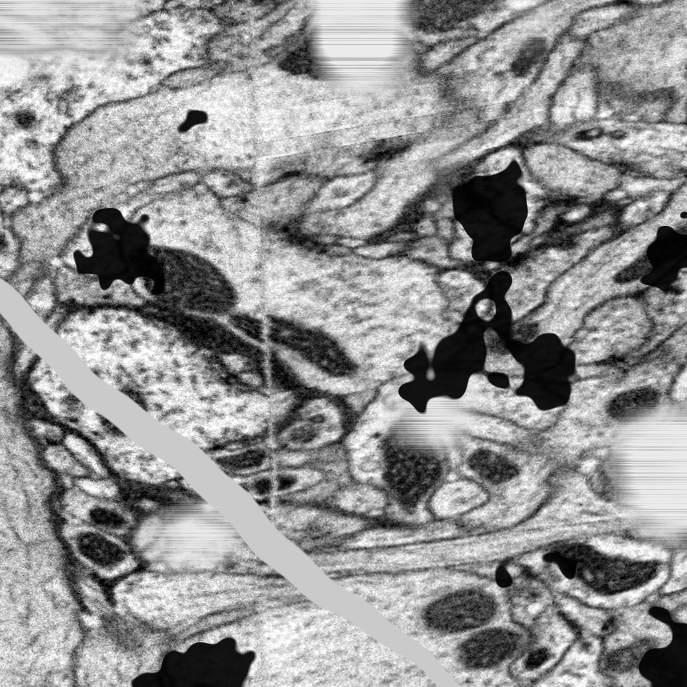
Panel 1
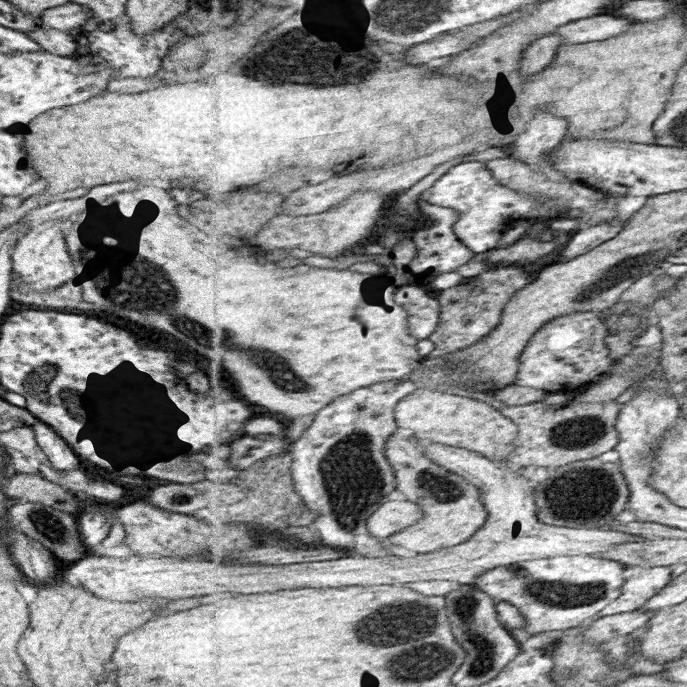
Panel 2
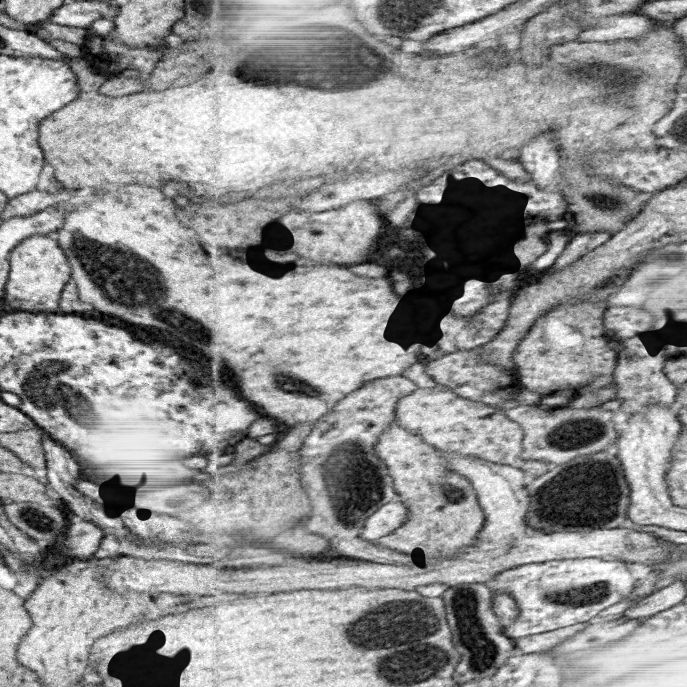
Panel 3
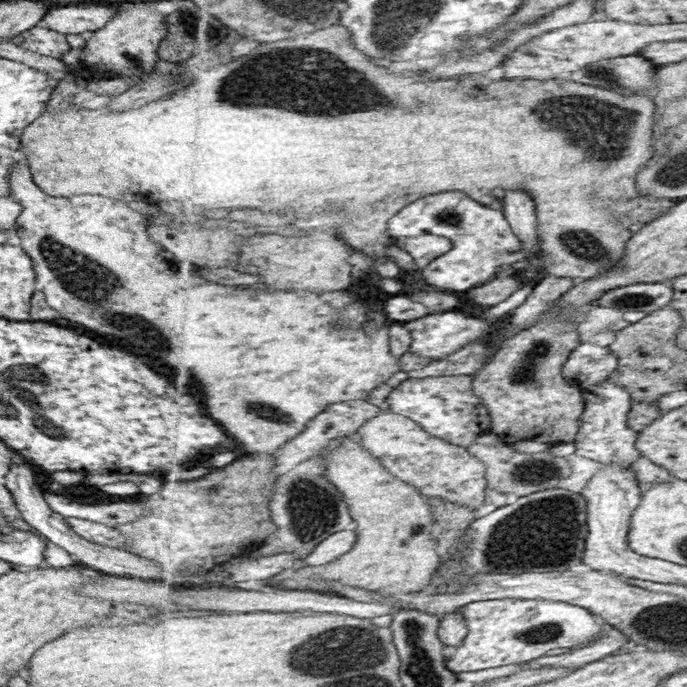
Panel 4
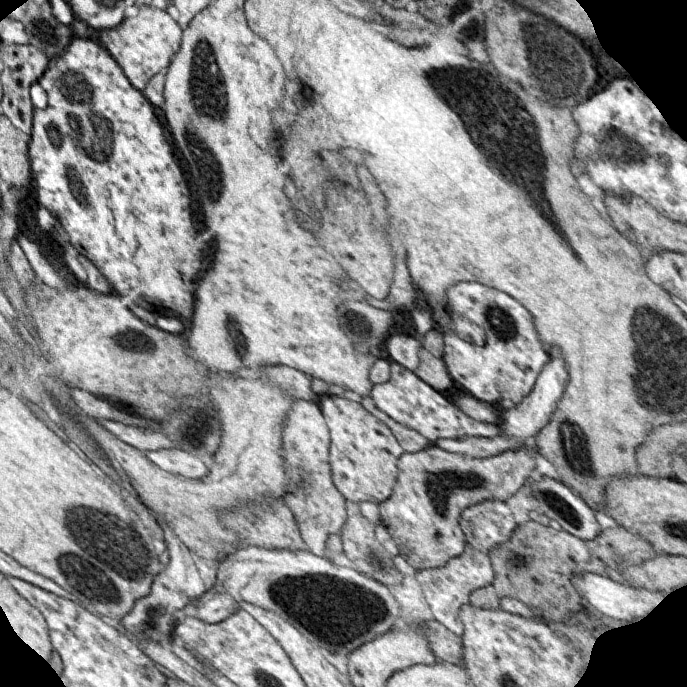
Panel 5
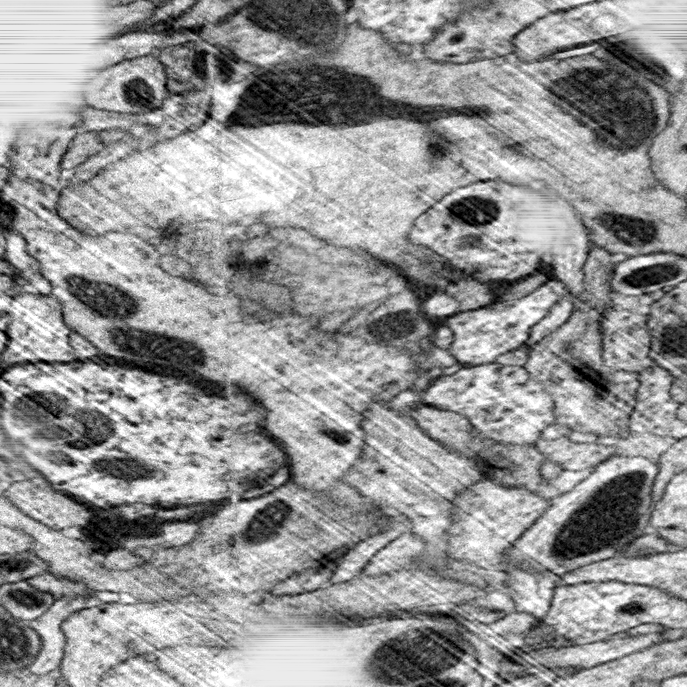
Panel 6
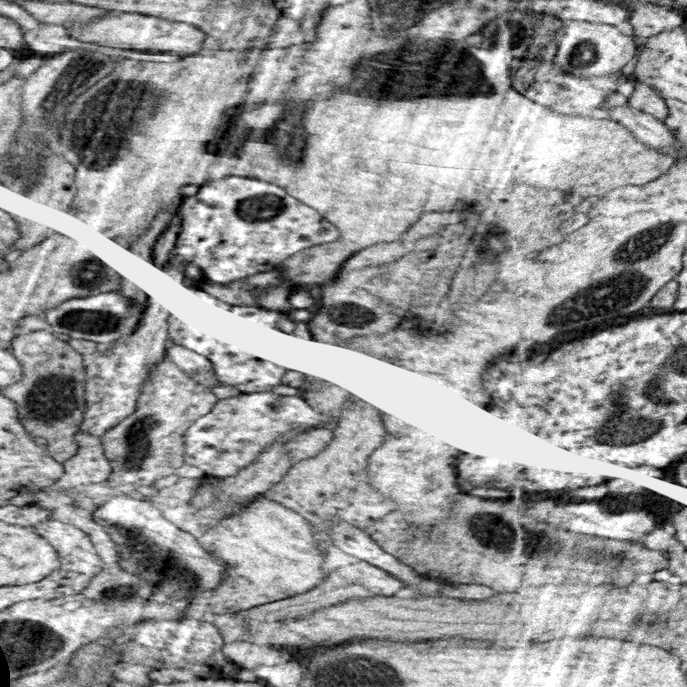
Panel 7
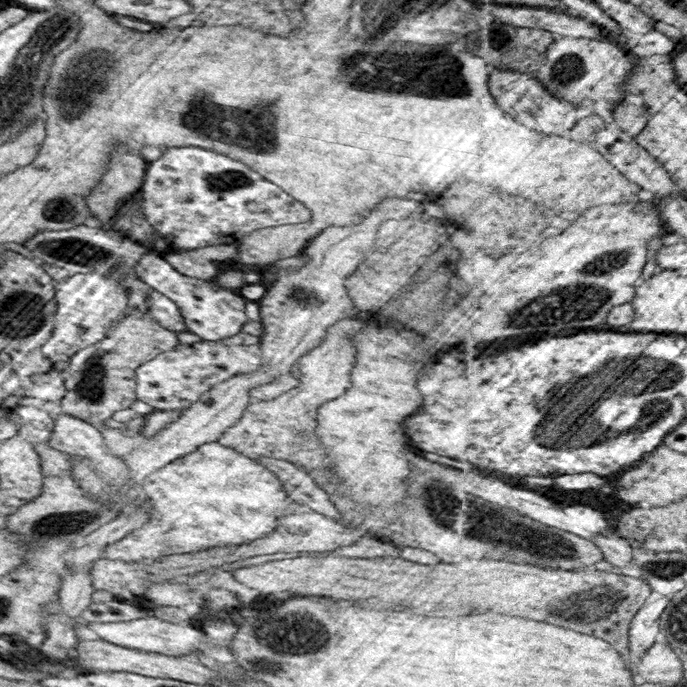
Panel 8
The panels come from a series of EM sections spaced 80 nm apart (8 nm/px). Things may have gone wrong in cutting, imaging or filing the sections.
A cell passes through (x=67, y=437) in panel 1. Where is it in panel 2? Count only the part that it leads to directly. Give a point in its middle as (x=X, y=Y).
(x=58, y=454)

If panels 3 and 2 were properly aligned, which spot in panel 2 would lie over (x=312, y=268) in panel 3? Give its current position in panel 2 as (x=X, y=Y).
(x=312, y=268)

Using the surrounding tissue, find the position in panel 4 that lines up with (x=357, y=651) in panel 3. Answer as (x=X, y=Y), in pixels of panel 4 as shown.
(x=303, y=674)

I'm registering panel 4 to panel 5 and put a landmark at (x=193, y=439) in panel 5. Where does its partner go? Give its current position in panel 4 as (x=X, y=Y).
(x=320, y=521)

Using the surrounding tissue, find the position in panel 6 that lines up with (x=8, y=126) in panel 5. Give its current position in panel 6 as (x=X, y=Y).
(x=24, y=487)

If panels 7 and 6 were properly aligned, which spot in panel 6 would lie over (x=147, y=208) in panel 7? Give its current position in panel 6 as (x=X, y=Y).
(x=583, y=195)

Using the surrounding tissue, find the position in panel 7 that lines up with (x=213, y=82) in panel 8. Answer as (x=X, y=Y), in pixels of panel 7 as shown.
(x=239, y=104)

